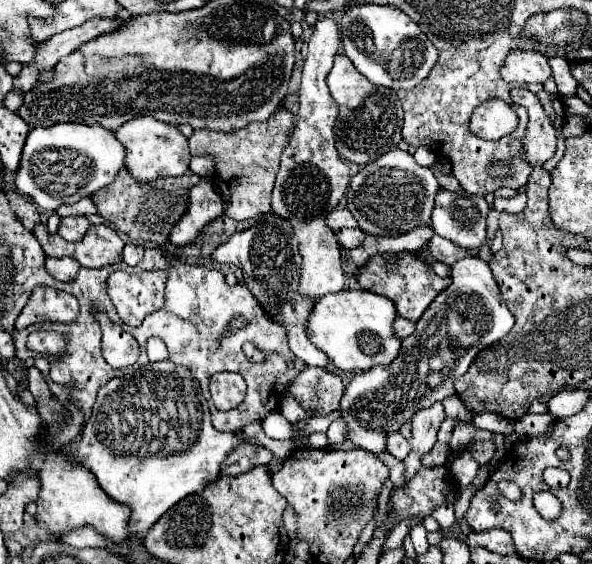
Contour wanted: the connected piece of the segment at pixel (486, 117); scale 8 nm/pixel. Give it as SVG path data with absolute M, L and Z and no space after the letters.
M498 99L478 105L468 123L470 131L482 139L500 139L508 135L516 125L516 113L504 101Z

